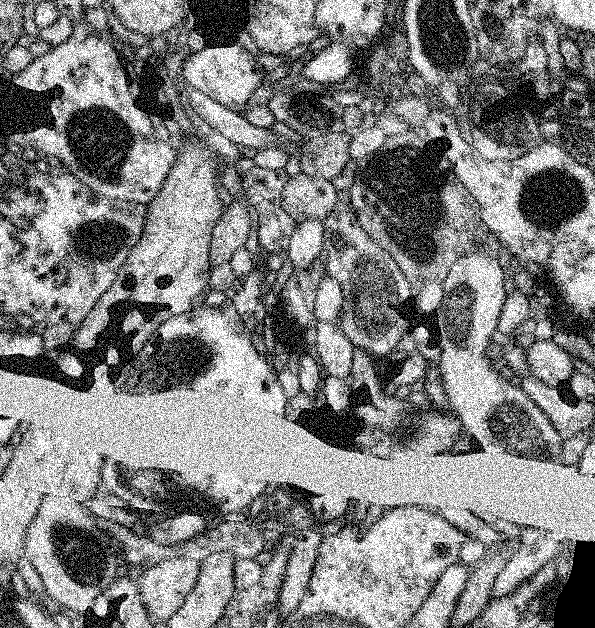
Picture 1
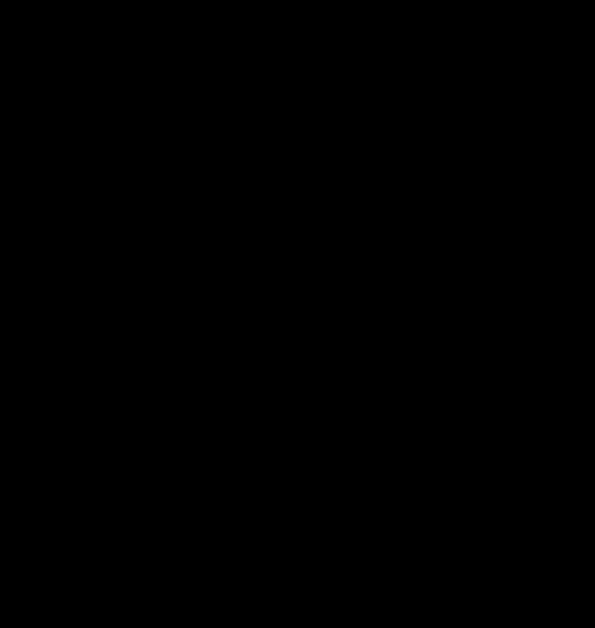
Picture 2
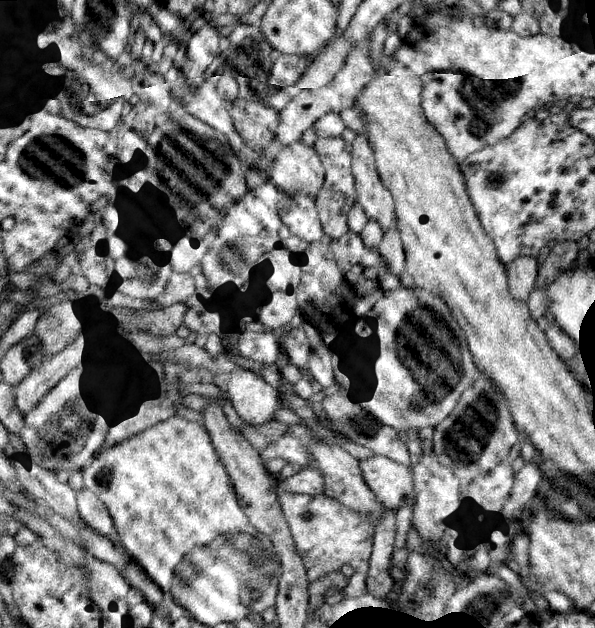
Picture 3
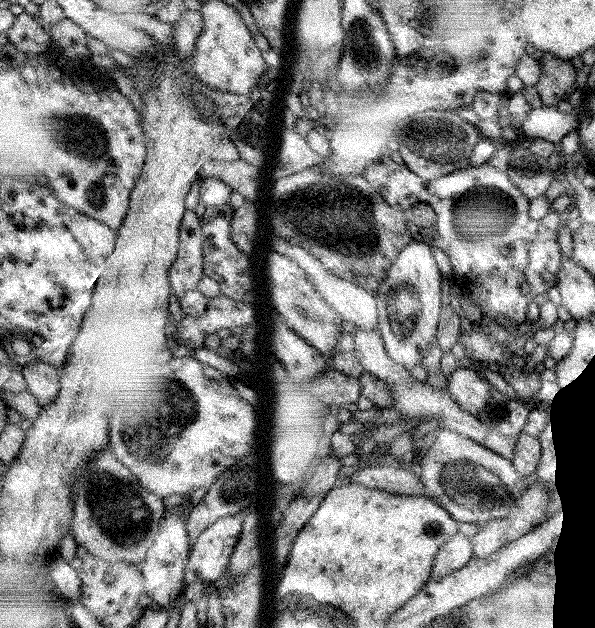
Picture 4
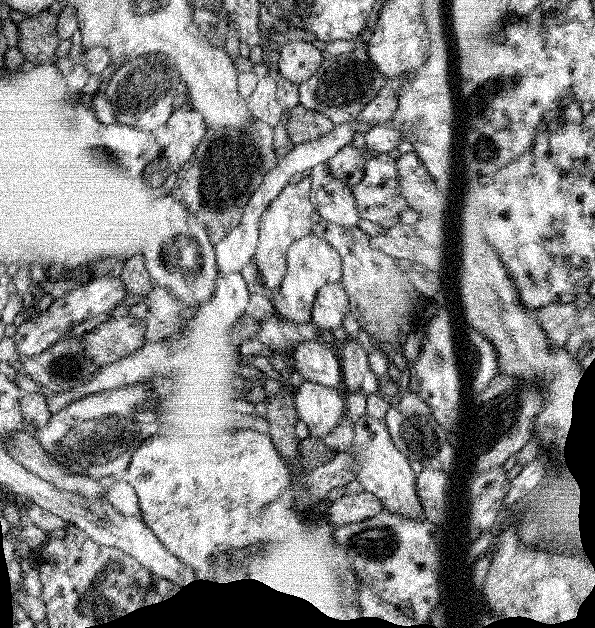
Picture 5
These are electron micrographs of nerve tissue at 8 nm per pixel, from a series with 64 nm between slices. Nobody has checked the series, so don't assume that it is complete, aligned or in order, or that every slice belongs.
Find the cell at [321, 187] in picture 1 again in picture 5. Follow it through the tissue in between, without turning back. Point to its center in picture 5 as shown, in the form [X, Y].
[347, 166]

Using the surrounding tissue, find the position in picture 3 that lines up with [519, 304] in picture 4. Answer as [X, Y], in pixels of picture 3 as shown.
[13, 237]

